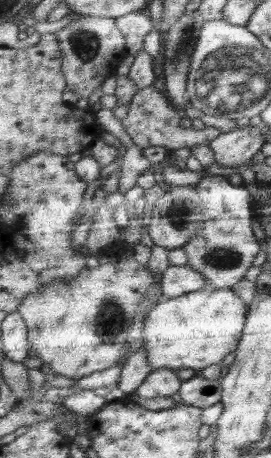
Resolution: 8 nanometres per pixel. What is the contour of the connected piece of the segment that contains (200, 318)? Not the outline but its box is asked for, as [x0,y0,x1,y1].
[144,285,248,370]

